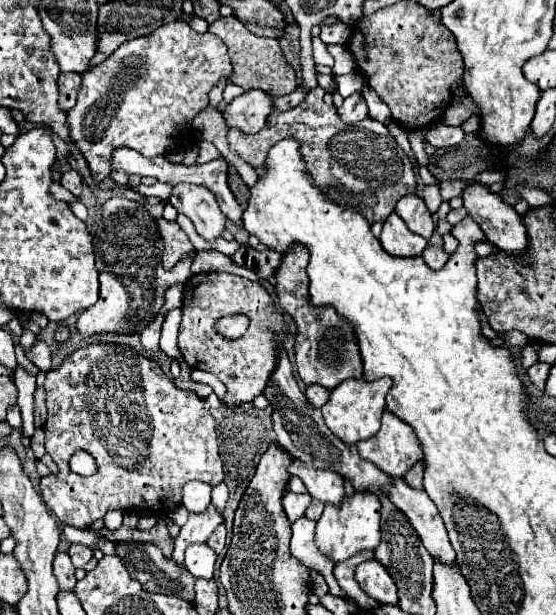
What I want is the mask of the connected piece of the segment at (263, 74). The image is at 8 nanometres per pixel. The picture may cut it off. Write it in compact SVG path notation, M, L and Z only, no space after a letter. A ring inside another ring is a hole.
M228 16L228 18L218 18L216 22L210 24L208 32L216 34L228 48L228 56L232 60L232 82L238 84L244 90L252 90L252 88L260 88L266 90L272 96L286 96L290 92L294 92L296 84L296 74L294 68L288 64L288 60L282 54L282 48L278 44L276 38L264 38L264 36L256 36L252 34L238 18Z

